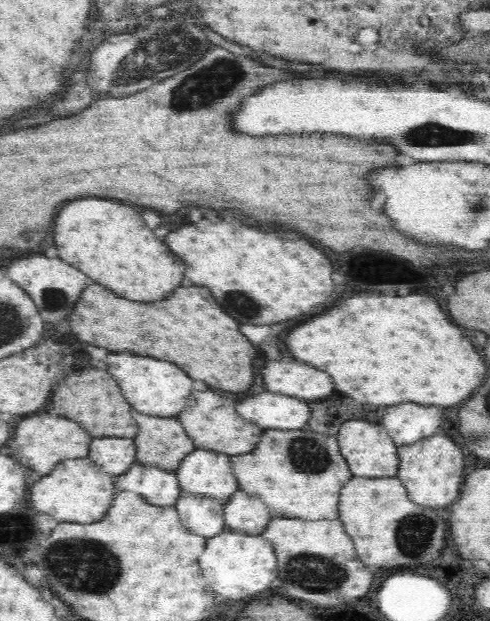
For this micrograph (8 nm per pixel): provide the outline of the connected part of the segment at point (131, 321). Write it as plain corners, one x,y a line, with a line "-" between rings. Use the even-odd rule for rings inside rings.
91,284
78,298
81,300
77,300
75,312
69,316
77,338
113,352
125,350
175,362
189,378
205,380
209,386
225,392
245,392
253,386
255,362
259,360
257,350
239,332
239,322
223,312
207,288
177,288
171,298
145,304
119,298
101,284

